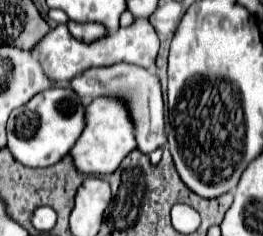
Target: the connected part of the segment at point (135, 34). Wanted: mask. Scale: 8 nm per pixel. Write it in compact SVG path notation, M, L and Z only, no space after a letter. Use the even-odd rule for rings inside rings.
M135 19L129 27L119 27L115 33L107 33L105 37L93 41L93 43L83 43L73 39L73 35L67 31L65 25L57 25L51 29L45 39L35 47L37 59L41 61L45 73L57 81L59 85L67 85L73 77L81 75L83 71L91 67L103 67L103 65L115 65L115 63L131 63L139 67L153 67L155 57L159 51L159 37L149 23L149 19Z

